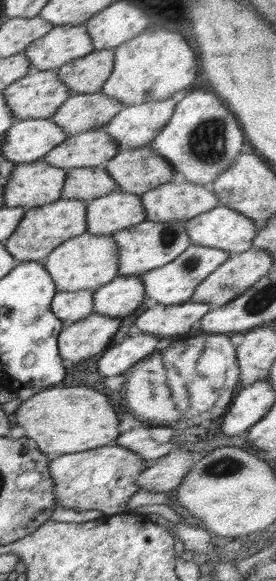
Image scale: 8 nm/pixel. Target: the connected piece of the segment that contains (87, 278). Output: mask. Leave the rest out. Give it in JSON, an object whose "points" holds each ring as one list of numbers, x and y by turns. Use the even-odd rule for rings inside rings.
{"points":[[84,232,61,243,42,261,54,280,56,291,94,291,118,276,118,244,110,234,92,235]]}

